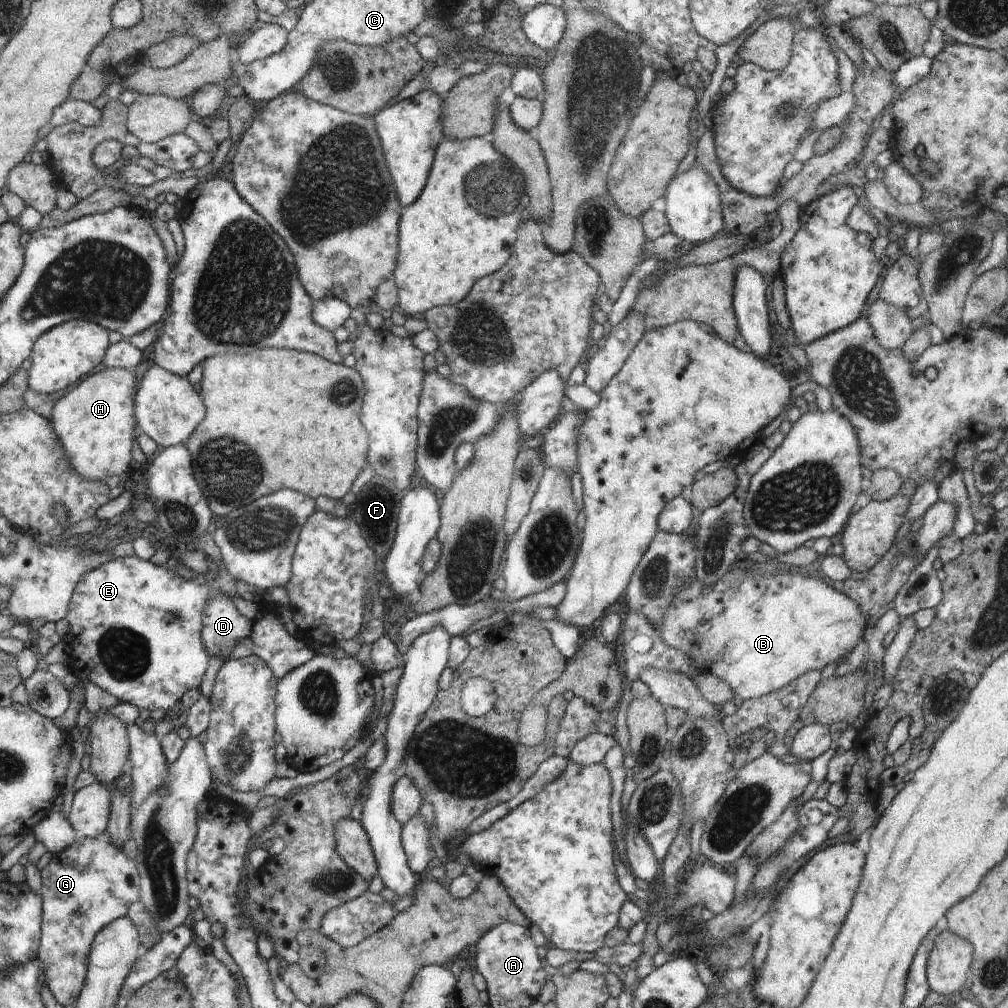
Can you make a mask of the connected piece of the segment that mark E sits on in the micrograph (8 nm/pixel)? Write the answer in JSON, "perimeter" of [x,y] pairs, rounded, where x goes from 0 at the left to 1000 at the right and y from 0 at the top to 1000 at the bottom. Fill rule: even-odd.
{"perimeter":[[[134,550],[105,557],[86,565],[73,582],[66,609],[69,626],[62,633],[71,643],[65,658],[77,674],[83,669],[118,696],[128,696],[138,703],[171,705],[186,685],[197,684],[208,659],[208,649],[199,634],[200,608],[203,599],[217,589],[210,576],[181,567],[171,558],[158,562]]]}

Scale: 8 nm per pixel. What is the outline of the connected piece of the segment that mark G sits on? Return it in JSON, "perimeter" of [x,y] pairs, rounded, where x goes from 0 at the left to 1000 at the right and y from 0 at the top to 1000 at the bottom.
{"perimeter":[[[83,830],[76,832],[61,846],[52,847],[50,856],[41,862],[42,917],[37,953],[42,958],[46,975],[63,999],[73,997],[85,970],[91,934],[101,920],[119,910],[125,910],[128,900],[139,891],[139,868],[134,855],[106,832]]]}

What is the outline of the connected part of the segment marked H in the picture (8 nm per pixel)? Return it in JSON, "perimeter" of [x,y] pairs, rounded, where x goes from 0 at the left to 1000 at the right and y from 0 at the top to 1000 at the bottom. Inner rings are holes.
{"perimeter":[[[104,365],[89,371],[85,377],[78,379],[77,383],[69,387],[65,393],[55,399],[51,411],[51,420],[54,429],[62,439],[63,446],[66,448],[70,461],[80,473],[87,476],[104,477],[107,472],[118,472],[130,462],[131,440],[133,440],[133,425],[135,414],[133,411],[135,374],[134,369],[125,366]]]}

